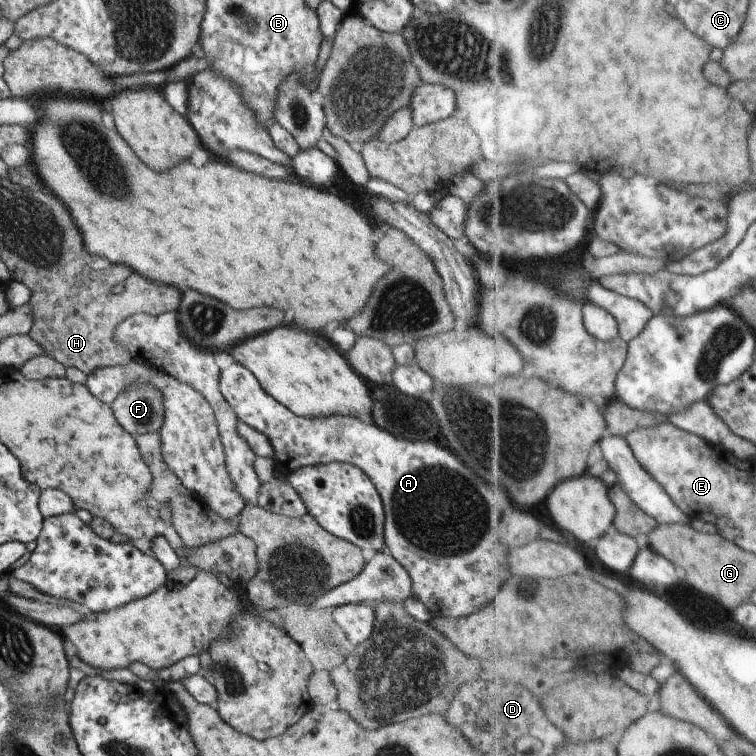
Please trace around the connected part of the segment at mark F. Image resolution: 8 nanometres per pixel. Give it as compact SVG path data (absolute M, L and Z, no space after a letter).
M135 384L117 395L111 402L111 412L117 424L134 437L161 428L163 420L163 398L161 392L147 384Z

